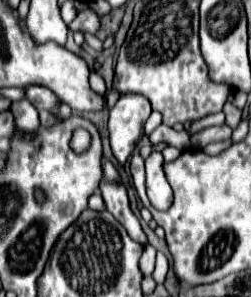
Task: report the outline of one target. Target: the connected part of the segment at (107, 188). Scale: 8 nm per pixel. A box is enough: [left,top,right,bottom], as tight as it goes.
[101,181,147,247]

